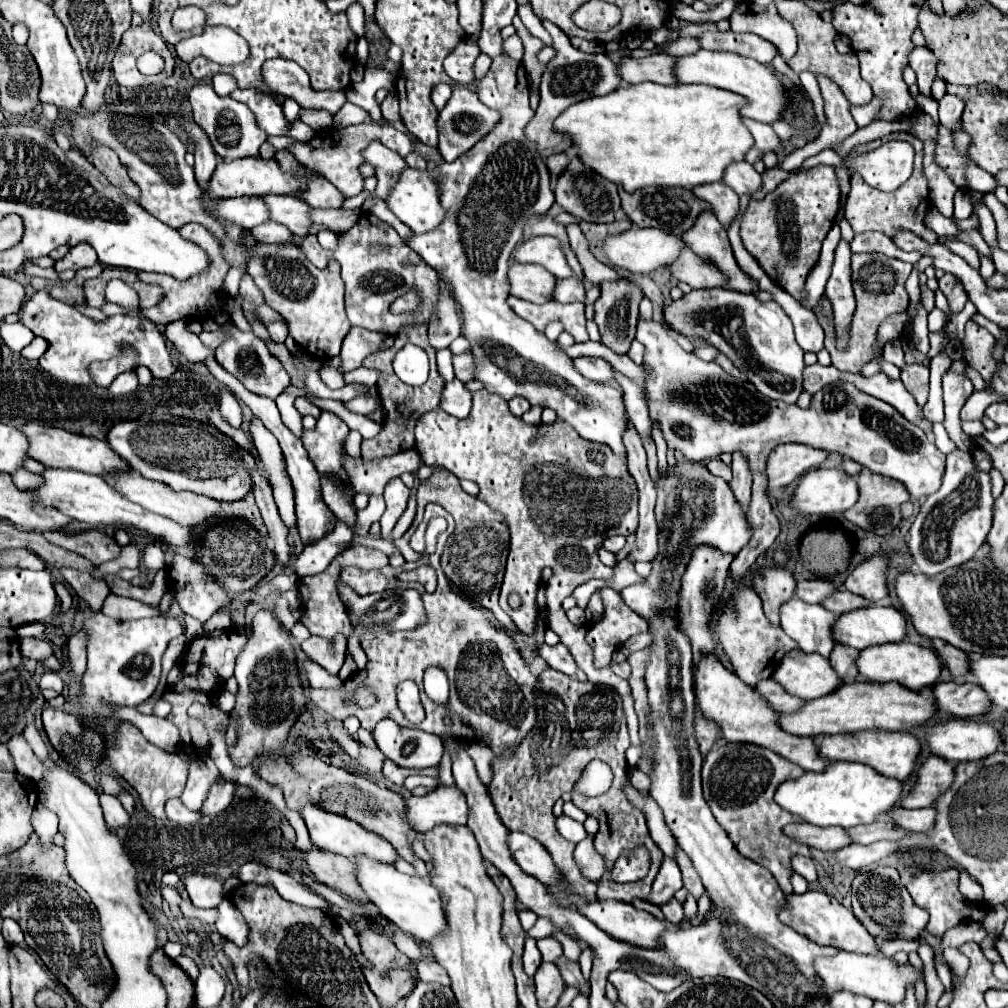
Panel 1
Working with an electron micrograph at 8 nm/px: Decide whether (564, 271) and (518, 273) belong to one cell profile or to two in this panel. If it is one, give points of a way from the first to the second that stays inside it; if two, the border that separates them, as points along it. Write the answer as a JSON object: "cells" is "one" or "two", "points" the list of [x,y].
{"cells":"two","points":[[511,260],[520,262],[521,264],[539,265],[540,267],[545,268],[547,272],[550,272],[553,276],[555,276],[555,278],[558,279]]}

